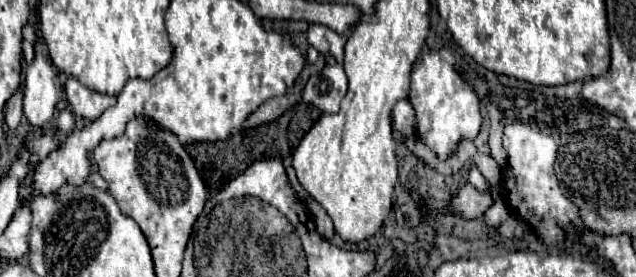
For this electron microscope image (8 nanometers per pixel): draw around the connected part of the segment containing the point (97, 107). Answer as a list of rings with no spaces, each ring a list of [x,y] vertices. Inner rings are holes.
[[[68,77],[66,85],[64,85],[64,93],[68,97],[68,103],[72,107],[72,111],[88,121],[96,121],[108,107],[112,107],[116,103],[114,95],[104,95],[98,91],[92,91],[88,87],[84,87],[76,77]]]

